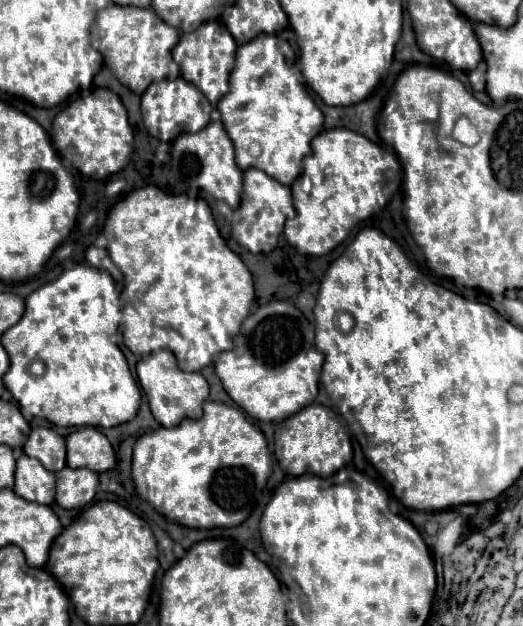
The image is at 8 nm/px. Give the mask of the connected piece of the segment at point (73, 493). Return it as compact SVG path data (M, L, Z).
M63 467L57 475L57 505L63 509L85 507L97 493L99 475L89 469Z

